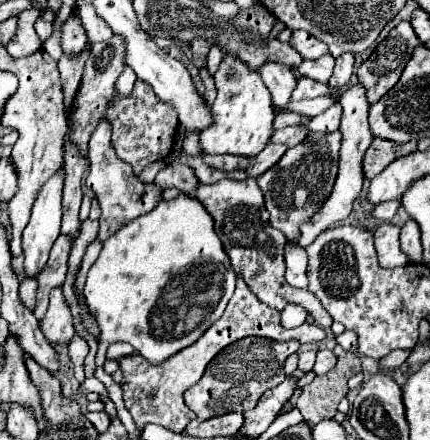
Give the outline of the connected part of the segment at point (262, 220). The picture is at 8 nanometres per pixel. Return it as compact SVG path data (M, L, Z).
M223 178L215 184L201 184L193 190L191 198L199 200L205 210L211 214L215 222L215 232L223 242L223 250L227 252L231 266L237 276L245 280L249 290L267 306L275 310L283 310L287 304L299 304L303 306L321 328L331 328L333 318L325 312L321 302L309 292L293 288L285 282L285 262L283 262L283 250L285 250L285 234L275 230L269 224L267 210L263 204L263 192L259 190L255 178L245 180L231 180Z

